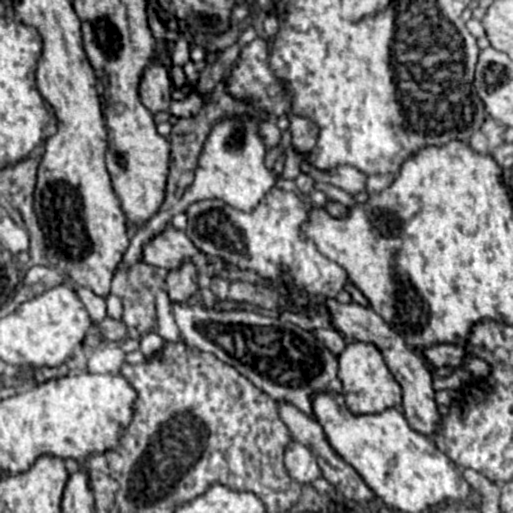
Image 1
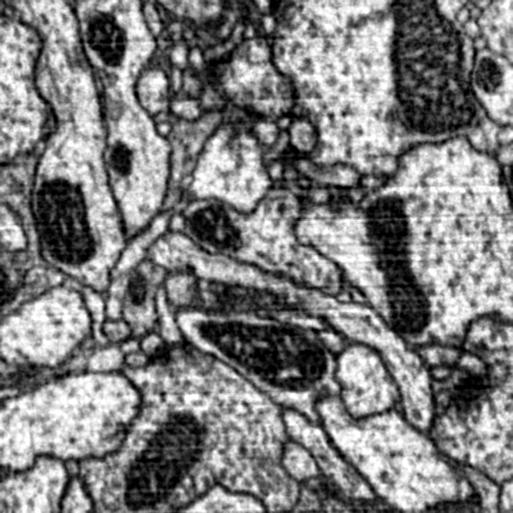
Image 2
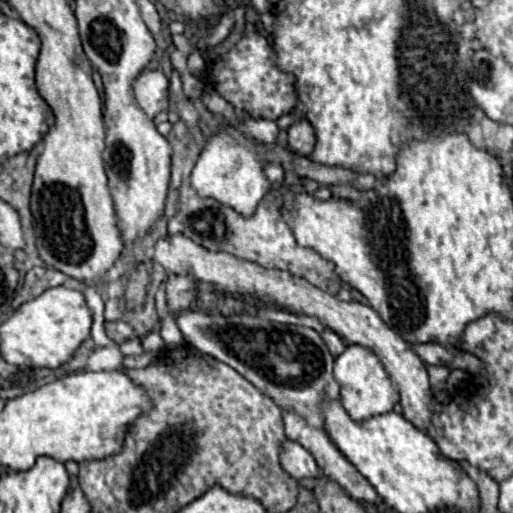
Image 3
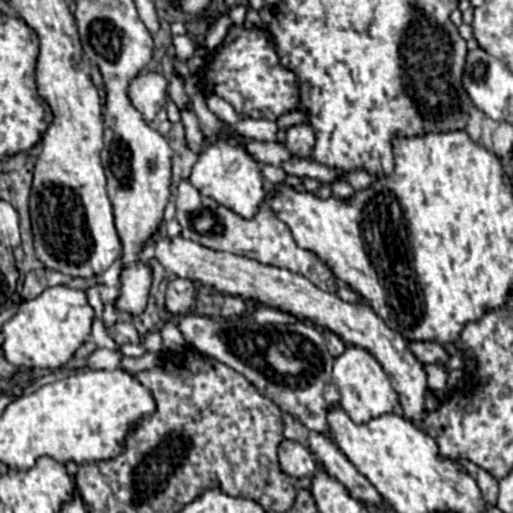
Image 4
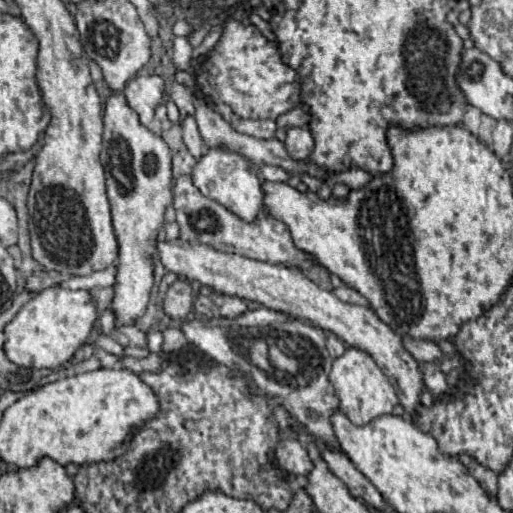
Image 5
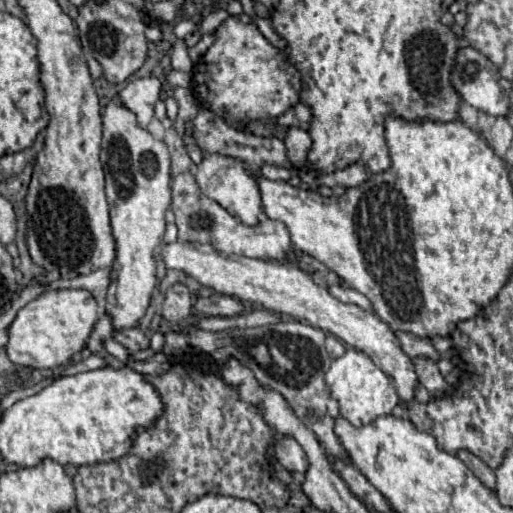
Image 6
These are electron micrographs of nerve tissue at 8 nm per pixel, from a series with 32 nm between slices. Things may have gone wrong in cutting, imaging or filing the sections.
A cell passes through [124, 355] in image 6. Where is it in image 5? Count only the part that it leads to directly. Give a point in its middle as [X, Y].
[105, 343]

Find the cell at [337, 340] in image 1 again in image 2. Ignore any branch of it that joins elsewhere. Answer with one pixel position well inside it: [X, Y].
[335, 344]

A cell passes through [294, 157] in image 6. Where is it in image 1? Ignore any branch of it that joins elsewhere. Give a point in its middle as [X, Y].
[305, 134]

